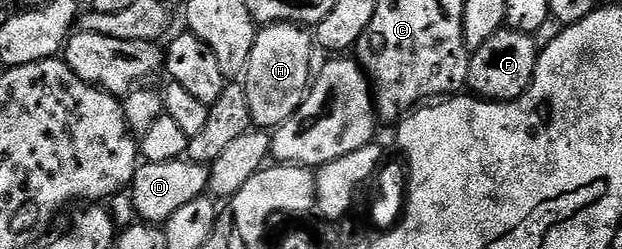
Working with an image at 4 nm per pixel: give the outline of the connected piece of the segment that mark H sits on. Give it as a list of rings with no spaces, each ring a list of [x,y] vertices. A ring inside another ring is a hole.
[[[271,23],[255,34],[244,76],[248,109],[255,128],[276,129],[300,109],[312,83],[310,62],[314,59],[314,51],[316,43],[311,32],[296,23]]]

